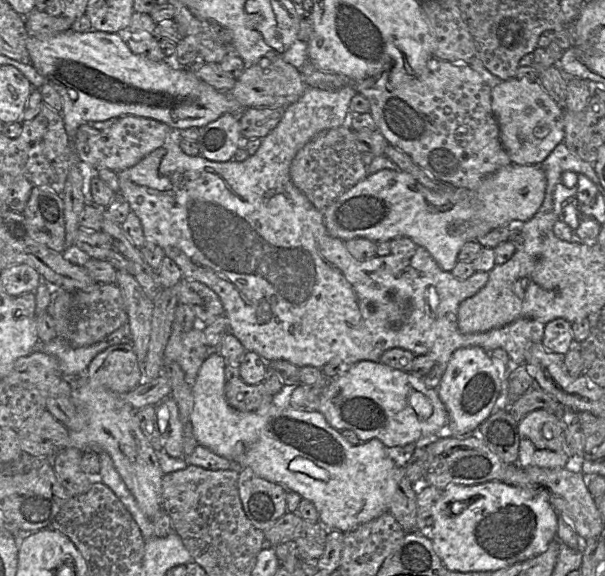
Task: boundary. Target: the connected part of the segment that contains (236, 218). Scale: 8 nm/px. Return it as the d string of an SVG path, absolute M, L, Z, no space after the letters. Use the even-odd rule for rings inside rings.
M345 86L336 90L324 90L315 87L307 87L303 95L292 105L286 107L285 113L278 125L261 140L261 145L255 154L242 162L229 160L215 162L201 155L190 156L185 154L180 146L178 130L172 130L158 149L144 157L133 167L118 172L119 192L128 201L131 211L139 218L146 244L160 246L165 255L171 258L179 266L183 278L199 281L211 288L220 298L224 314L229 323L229 332L232 333L243 345L246 351L253 351L262 357L267 363L274 360L286 360L298 367L313 366L321 369L324 365L335 358L339 358L348 366L367 360L379 361L384 351L391 348L401 348L416 355L432 356L435 363L431 371L423 378L425 383L434 389L438 389L441 378L445 372L449 359L459 348L481 347L487 352L494 349L504 349L511 359L512 367L525 364L527 352L534 343L541 343L540 330L533 329L520 320L515 320L501 328L487 332L465 334L458 329L457 313L459 305L467 298L474 296L488 281L489 272L474 272L466 280L455 278L451 272L442 270L431 254L423 247L417 246L415 253L410 258L400 258L389 254L386 256L374 256L366 261L358 261L353 258L345 247L345 241L332 237L327 232L323 221L323 213L317 209L291 181L290 165L297 152L315 136L326 130L346 125L349 117L349 105L351 99L358 94L355 88ZM435 290L439 297L439 305L435 311L431 310L426 298Z

